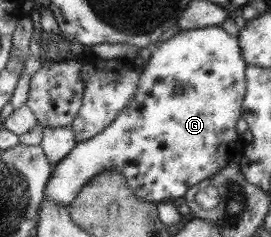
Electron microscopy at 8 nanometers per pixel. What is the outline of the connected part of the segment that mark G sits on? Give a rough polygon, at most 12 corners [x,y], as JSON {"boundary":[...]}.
{"boundary":[[179,31],[131,105],[54,166],[70,207],[118,170],[185,198],[249,148],[239,38]]}

